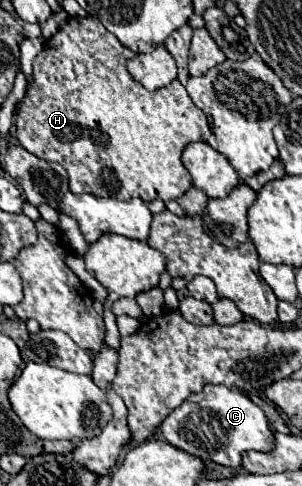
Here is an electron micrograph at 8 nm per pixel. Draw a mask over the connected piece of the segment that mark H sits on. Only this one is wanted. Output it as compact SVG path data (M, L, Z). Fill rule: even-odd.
M70 16L68 22L62 26L62 30L58 30L52 38L46 40L42 52L32 60L32 82L28 82L28 90L24 94L24 98L18 102L16 106L16 138L20 142L22 148L26 148L28 152L36 154L38 158L44 158L48 162L58 162L66 168L68 176L70 176L70 192L74 194L94 194L94 196L102 196L102 198L118 198L118 200L130 200L130 198L142 198L144 202L150 202L154 198L160 198L164 202L168 200L176 200L180 198L190 186L192 186L192 178L188 174L188 170L182 166L182 150L184 146L188 146L190 142L198 142L210 136L210 124L206 114L202 114L202 110L198 110L198 106L194 106L194 102L190 100L186 88L174 80L168 86L160 88L160 90L146 90L142 84L138 84L126 70L126 58L122 56L124 46L118 42L118 38L114 38L114 34L110 34L94 16Z

